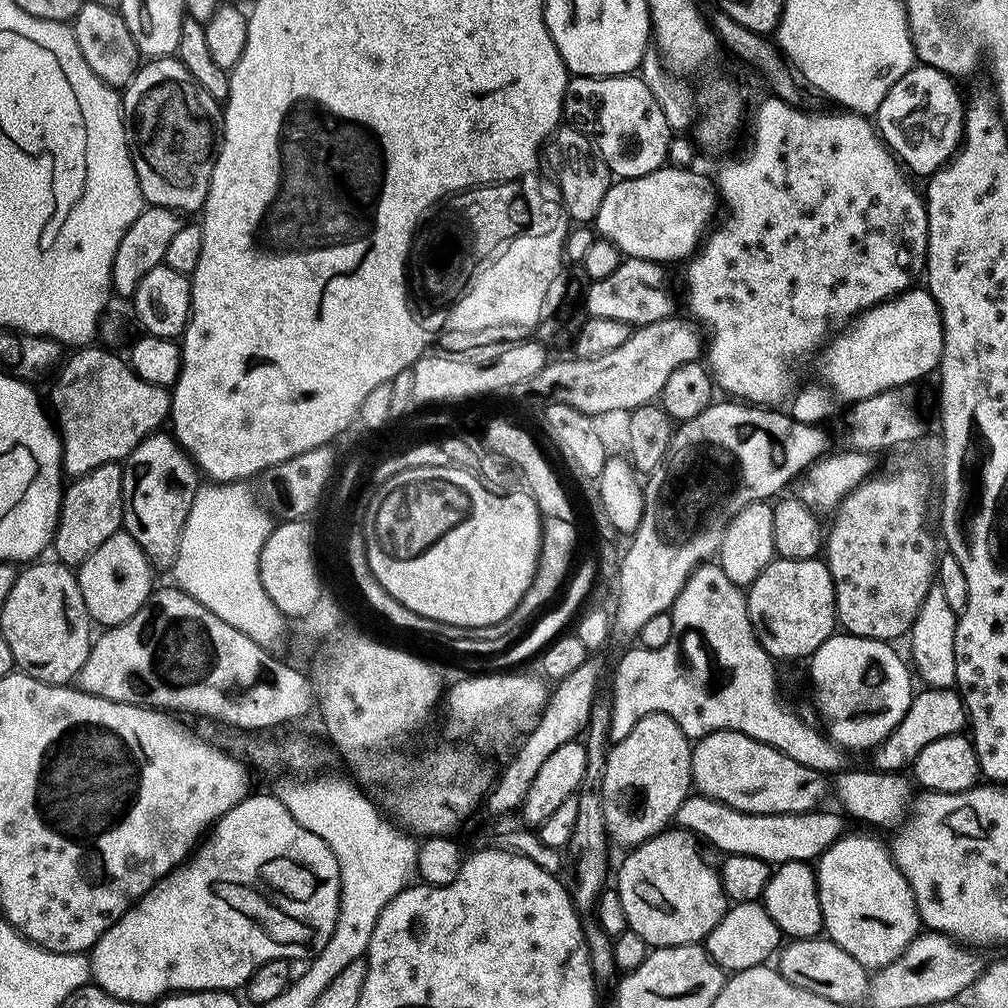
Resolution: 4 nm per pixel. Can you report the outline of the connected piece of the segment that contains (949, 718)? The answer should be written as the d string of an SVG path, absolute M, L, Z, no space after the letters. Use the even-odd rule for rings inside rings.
M925 687L923 691L917 691L913 695L902 722L898 722L898 726L894 726L894 730L884 739L883 744L877 744L871 753L873 756L870 764L875 771L903 773L915 764L918 754L922 754L922 750L930 746L930 742L938 742L938 738L947 736L959 736L965 731L968 712L964 709L964 699L960 697L959 691L951 687Z

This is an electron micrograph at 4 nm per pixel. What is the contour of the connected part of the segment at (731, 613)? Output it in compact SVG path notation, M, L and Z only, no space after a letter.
M719 563L697 565L677 600L670 606L672 626L677 633L683 628L701 631L702 638L710 640L757 640L748 619L748 601L741 585L726 576Z

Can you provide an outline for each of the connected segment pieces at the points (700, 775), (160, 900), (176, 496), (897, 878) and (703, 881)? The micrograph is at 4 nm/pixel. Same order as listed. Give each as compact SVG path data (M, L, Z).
M722 730L721 732L711 732L705 736L699 737L691 745L692 747L692 783L695 791L706 798L714 798L718 802L722 802L726 806L730 806L734 810L742 810L746 814L802 814L803 812L815 812L818 806L827 796L830 796L830 780L823 772L816 772L810 766L806 766L802 762L794 762L794 758L790 758L785 752L780 752L774 746L770 746L765 740L755 740L741 732L734 730Z
M249 794L245 796L243 802L234 806L225 816L221 816L216 821L191 858L156 883L121 920L114 922L114 926L110 926L110 930L106 930L102 938L98 938L98 942L90 950L91 979L103 992L108 992L114 998L125 1000L134 1006L148 1003L151 1005L171 993L236 990L236 987L240 988L248 983L256 968L272 959L284 959L289 962L303 960L304 962L319 955L335 932L339 902L339 864L330 846L322 838L318 838L316 834L312 834L310 830L304 829L296 822L286 806L273 794L267 794L267 796Z
M160 435L147 436L123 465L122 528L130 534L130 538L134 538L134 542L138 542L153 565L172 566L179 552L184 523L192 509L192 499L198 491L198 472L193 461L171 435Z
M845 834L820 855L815 869L827 939L842 946L846 954L858 958L862 967L869 970L885 968L890 962L894 962L894 958L903 954L906 946L910 946L912 939L921 931L916 899L900 872L900 867L893 862L889 845L885 841L883 844L872 836Z
M665 830L627 853L614 888L622 898L628 928L649 946L701 943L728 911L730 901L724 894L720 873L704 861L699 846L691 832Z

